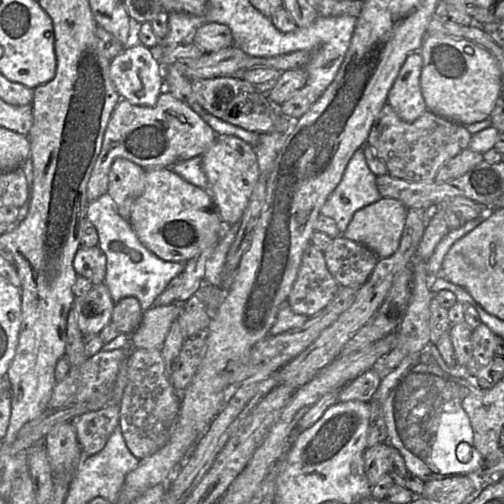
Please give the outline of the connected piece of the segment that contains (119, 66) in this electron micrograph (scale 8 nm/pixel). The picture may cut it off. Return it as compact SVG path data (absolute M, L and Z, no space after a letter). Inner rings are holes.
M141 42L134 46L125 46L124 51L111 60L109 76L121 99L135 106L153 107L160 94L163 91L167 92L163 68L158 63L157 55Z

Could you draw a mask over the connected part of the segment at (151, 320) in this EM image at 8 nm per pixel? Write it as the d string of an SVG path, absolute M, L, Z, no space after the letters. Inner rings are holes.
M183 303L152 306L144 311L139 326L131 335L132 348L161 349L171 324L183 311Z

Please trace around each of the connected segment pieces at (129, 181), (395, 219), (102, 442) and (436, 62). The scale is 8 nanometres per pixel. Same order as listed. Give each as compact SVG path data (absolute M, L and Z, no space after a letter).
M124 158L115 159L111 165L107 193L126 221L133 202L144 191L145 175L146 169Z
M382 197L357 211L343 236L366 246L378 258L389 257L399 247L406 210L399 200Z
M107 404L100 410L75 416L71 420L78 442L86 455L100 452L120 425L120 405Z
M430 34L426 35L420 54L423 60L420 87L429 111L463 126L490 119L501 95L501 72L489 51L466 39Z

